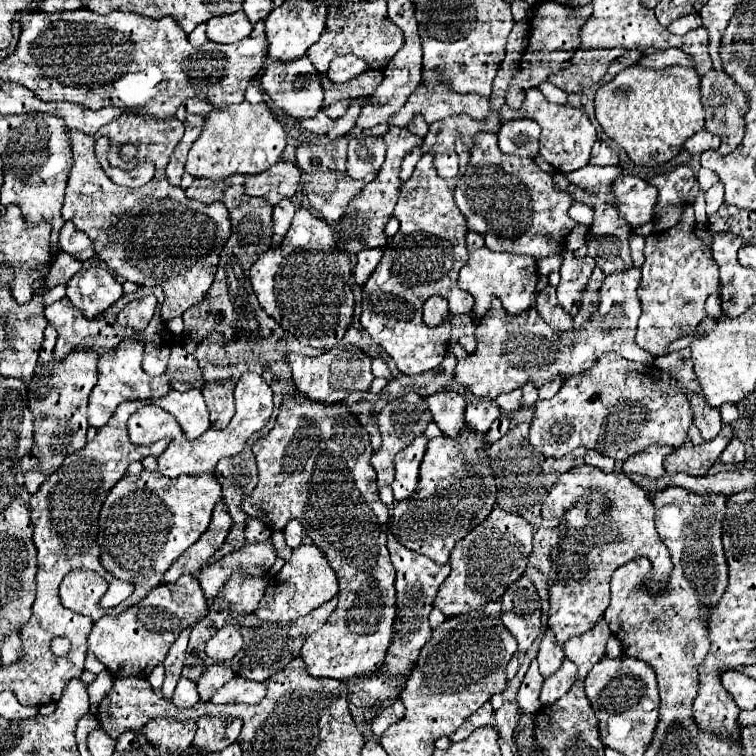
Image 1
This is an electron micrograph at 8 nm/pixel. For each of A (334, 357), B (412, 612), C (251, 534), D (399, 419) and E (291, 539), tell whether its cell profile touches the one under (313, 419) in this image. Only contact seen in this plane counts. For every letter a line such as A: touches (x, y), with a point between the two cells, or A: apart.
A: touches (316, 399)
B: touches (396, 608)
C: touches (261, 521)
D: touches (374, 471)
E: touches (298, 520)

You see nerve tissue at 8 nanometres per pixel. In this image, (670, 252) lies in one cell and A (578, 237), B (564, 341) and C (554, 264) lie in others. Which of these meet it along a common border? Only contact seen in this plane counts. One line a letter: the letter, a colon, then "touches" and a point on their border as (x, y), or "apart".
A: apart
B: touches (638, 318)
C: apart

